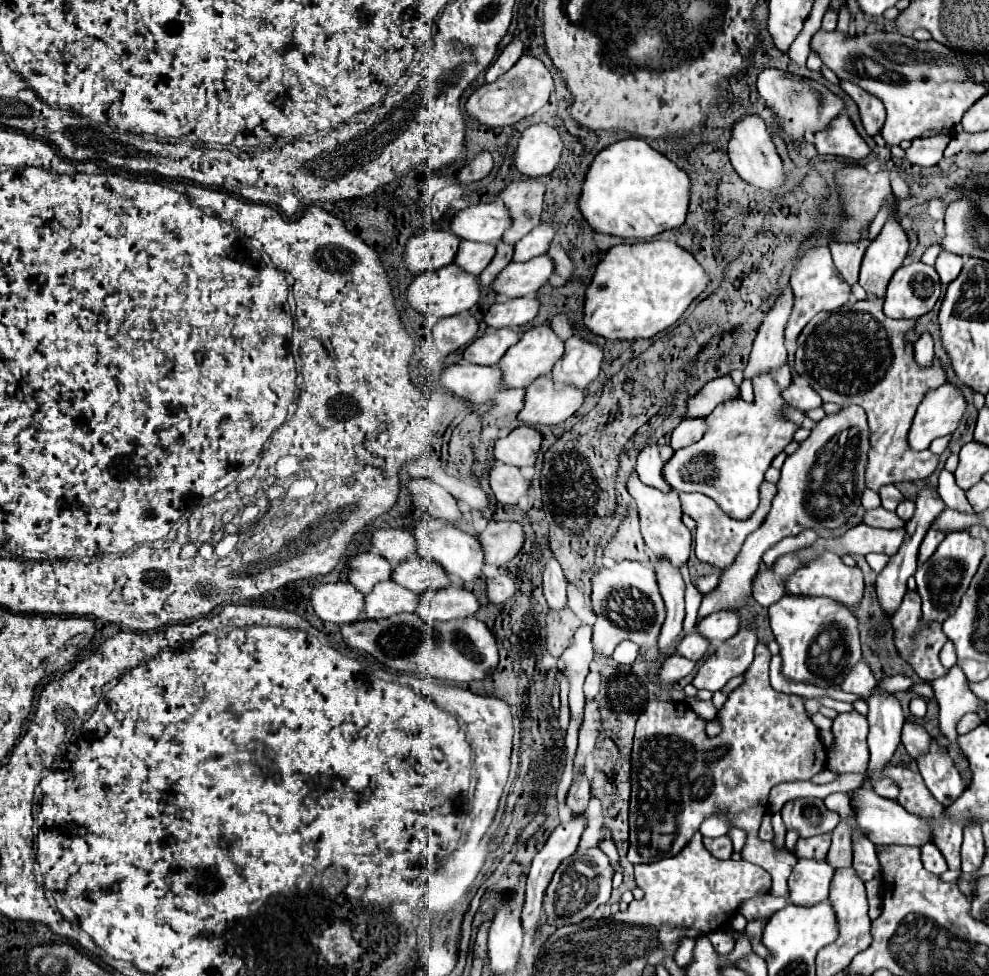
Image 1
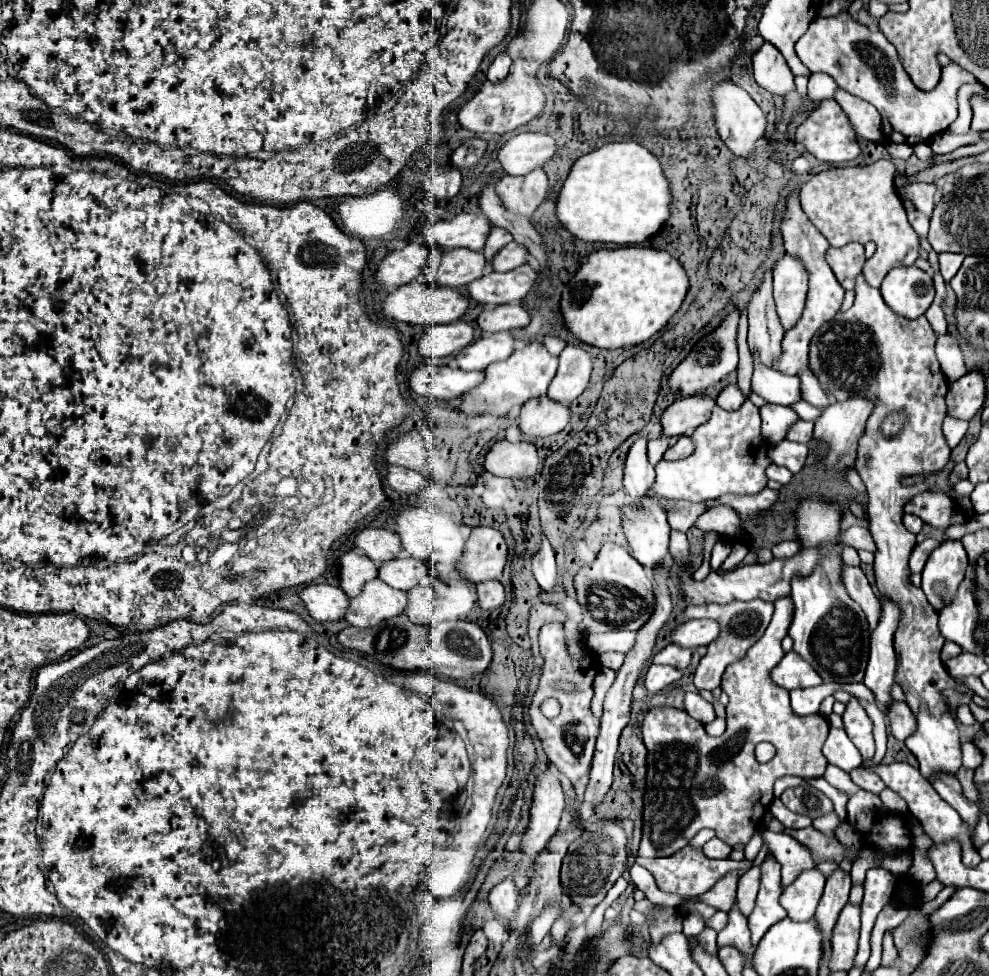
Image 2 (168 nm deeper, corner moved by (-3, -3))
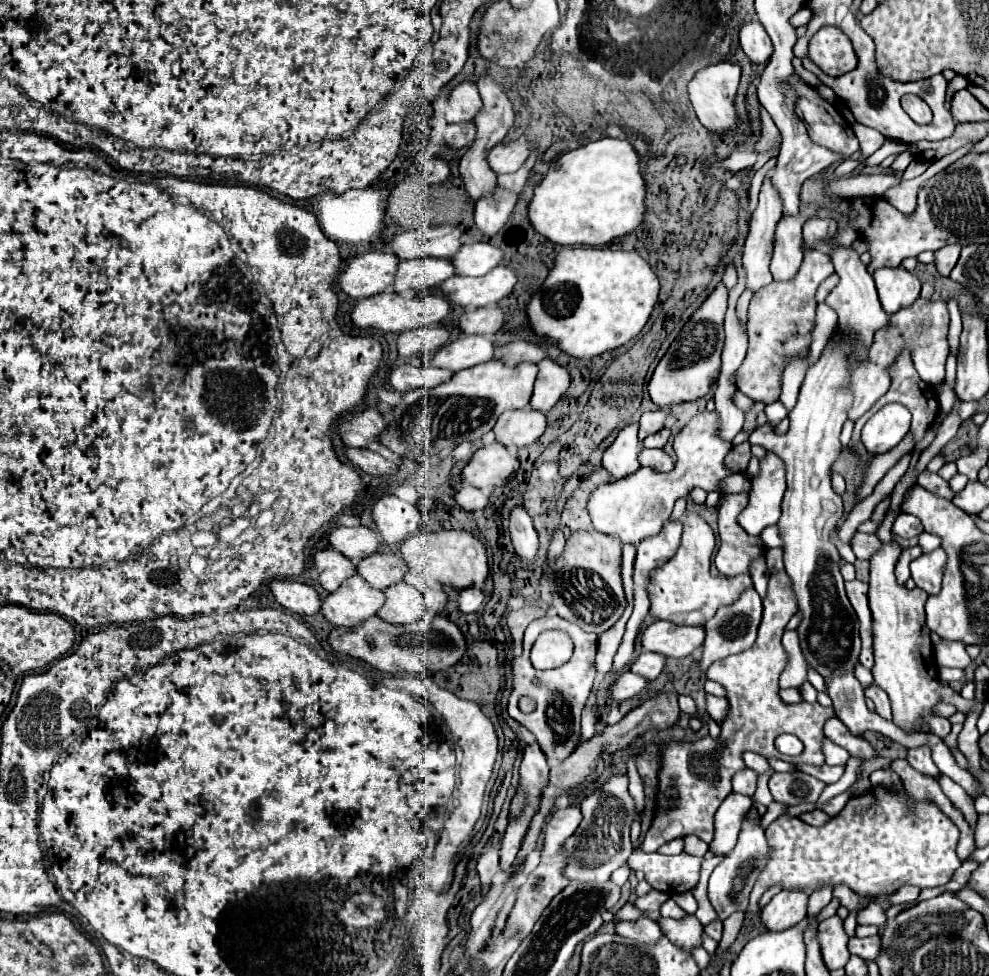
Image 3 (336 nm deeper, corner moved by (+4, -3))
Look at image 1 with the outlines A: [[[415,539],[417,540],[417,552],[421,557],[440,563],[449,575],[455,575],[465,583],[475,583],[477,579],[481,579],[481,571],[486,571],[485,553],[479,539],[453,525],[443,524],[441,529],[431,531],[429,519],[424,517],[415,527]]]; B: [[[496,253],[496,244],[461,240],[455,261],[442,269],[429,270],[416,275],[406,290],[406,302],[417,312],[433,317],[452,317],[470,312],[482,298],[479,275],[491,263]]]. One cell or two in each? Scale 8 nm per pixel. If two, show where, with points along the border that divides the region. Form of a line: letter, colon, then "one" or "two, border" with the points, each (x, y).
A: one
B: two, border (454, 262), (466, 272), (472, 272), (477, 276)

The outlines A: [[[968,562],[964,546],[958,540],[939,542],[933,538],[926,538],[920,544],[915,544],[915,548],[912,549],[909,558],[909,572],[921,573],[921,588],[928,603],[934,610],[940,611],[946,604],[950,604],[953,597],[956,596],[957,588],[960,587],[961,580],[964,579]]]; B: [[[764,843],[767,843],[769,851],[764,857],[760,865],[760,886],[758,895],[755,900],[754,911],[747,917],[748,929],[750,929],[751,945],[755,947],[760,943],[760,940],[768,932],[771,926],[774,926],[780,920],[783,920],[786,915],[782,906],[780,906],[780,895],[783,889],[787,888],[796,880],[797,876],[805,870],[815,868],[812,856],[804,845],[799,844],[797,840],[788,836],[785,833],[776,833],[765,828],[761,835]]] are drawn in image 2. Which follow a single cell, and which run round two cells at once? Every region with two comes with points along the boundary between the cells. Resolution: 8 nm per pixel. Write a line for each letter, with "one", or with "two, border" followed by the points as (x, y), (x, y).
A: two, border (941, 542), (927, 556), (921, 572)
B: two, border (769, 851), (780, 865), (780, 885), (783, 888)

